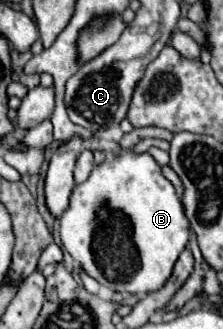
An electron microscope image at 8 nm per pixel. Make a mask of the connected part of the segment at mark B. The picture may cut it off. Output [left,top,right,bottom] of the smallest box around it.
[60,151,190,293]

